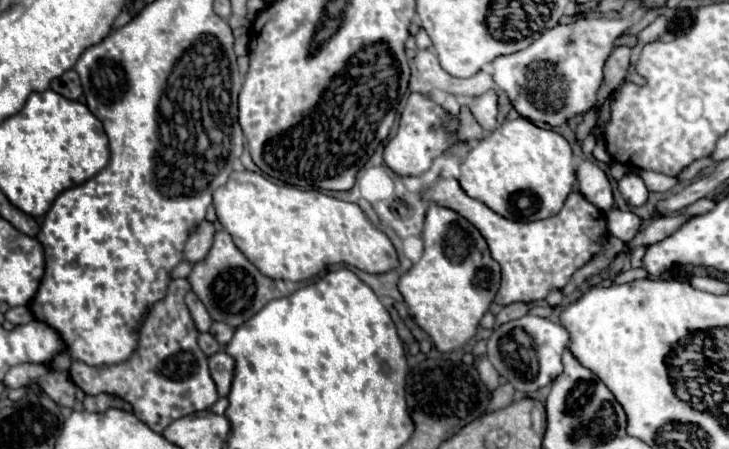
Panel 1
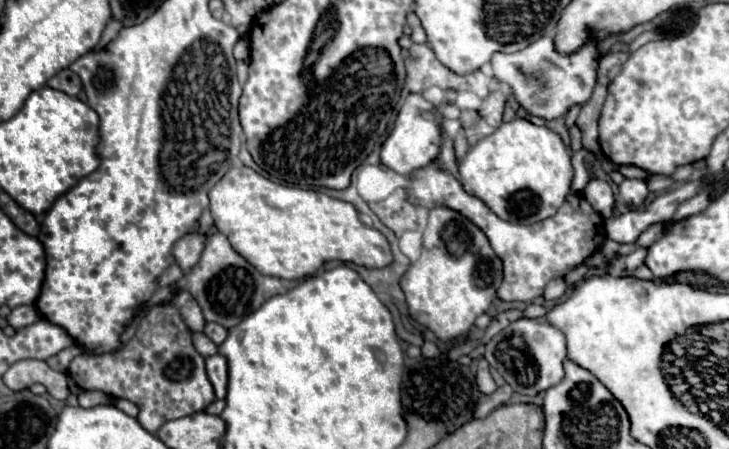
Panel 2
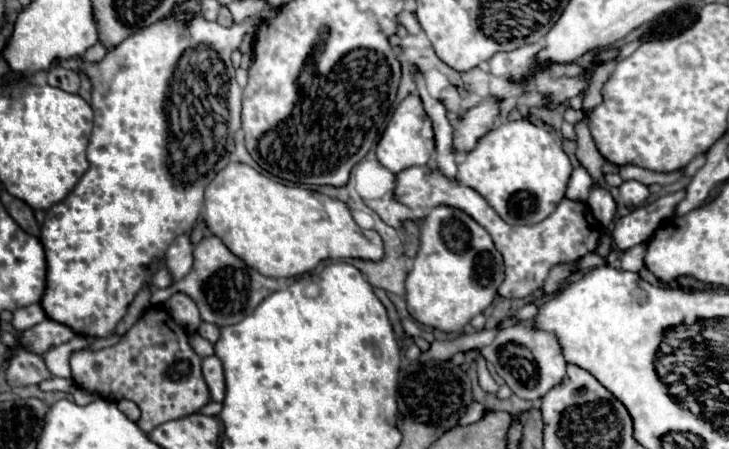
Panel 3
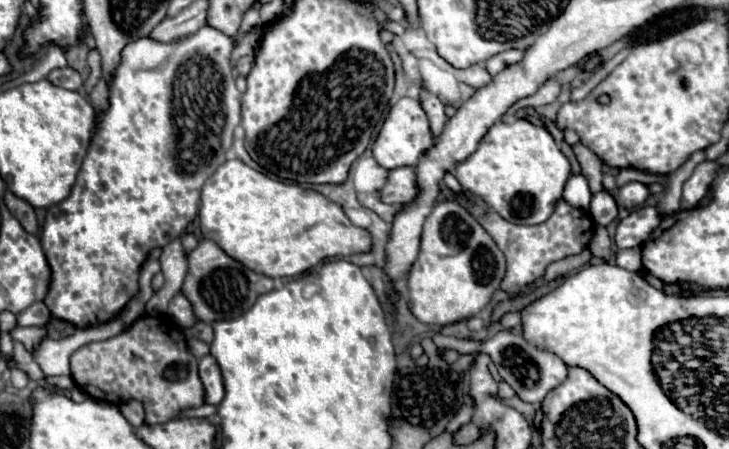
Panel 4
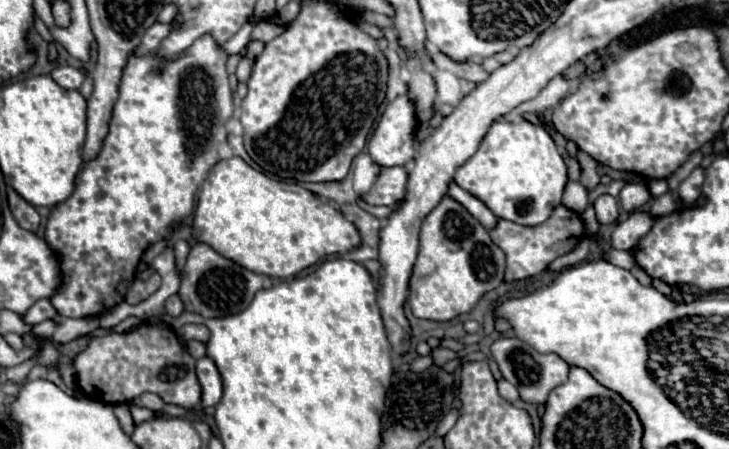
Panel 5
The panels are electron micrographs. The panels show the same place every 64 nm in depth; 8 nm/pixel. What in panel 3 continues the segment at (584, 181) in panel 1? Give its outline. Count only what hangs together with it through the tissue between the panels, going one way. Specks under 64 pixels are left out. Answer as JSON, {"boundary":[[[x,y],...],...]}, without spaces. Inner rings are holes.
{"boundary":[[[592,186],[586,204],[590,206],[594,218],[596,218],[602,226],[608,226],[610,222],[613,222],[616,204],[614,204],[612,194],[610,194],[606,188],[602,188],[602,186]]]}

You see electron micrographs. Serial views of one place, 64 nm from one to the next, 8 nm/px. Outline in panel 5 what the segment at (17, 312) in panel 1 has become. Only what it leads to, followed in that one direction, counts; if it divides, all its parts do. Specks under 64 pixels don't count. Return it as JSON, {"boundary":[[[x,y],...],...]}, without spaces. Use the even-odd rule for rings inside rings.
{"boundary":[[[44,298],[44,300],[38,300],[38,302],[22,316],[22,320],[24,320],[26,324],[34,326],[34,324],[40,324],[40,322],[44,322],[44,320],[54,318],[54,314],[56,314],[56,312],[54,312],[50,300]]]}

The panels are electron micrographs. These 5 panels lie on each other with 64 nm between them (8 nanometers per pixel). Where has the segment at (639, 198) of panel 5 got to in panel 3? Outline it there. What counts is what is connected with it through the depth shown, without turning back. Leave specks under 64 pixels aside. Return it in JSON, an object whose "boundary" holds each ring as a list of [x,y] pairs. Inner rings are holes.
{"boundary":[[[628,180],[620,186],[620,196],[626,202],[626,206],[630,206],[630,208],[642,206],[646,202],[648,194],[650,194],[648,186],[644,186],[642,182],[636,182],[636,180]]]}

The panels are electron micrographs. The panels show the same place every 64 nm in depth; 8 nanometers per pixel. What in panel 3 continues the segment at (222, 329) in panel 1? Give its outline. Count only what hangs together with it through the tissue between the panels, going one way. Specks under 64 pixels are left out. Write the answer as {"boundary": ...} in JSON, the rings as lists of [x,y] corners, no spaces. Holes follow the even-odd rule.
{"boundary":[[[204,322],[200,328],[198,328],[198,334],[202,336],[202,338],[206,338],[208,342],[212,342],[212,344],[216,344],[218,342],[218,336],[220,336],[220,326],[216,326],[216,324],[208,324],[208,322]]]}

